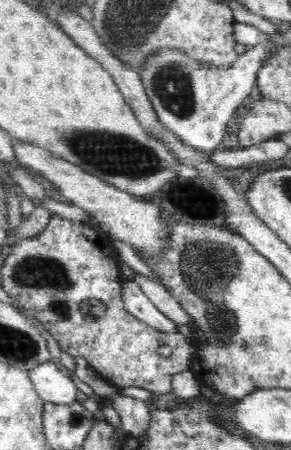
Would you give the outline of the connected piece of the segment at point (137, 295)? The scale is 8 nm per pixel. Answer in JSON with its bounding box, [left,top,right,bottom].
[122,280,178,334]

